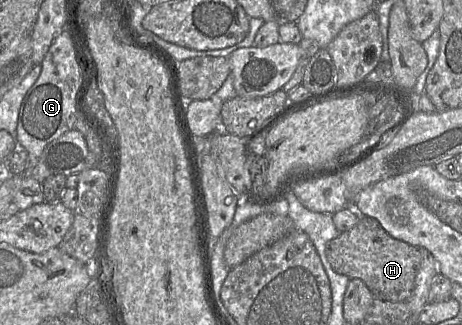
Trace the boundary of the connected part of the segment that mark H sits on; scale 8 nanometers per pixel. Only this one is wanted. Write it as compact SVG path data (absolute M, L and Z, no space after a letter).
M361 216L353 228L327 243L326 256L336 273L362 280L375 299L390 302L406 302L410 298L421 263L419 248L391 237L376 219L365 216Z

